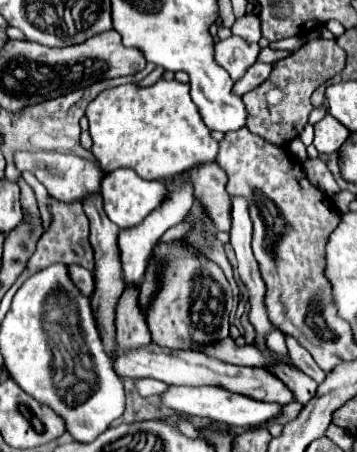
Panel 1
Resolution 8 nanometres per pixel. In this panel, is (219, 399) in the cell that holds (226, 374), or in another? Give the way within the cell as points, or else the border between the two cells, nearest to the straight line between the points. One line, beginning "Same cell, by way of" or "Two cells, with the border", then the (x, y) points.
Two cells, with the border (169, 385), (215, 386), (234, 394), (243, 394), (245, 397), (253, 398), (260, 402), (276, 403), (281, 405), (281, 407)

